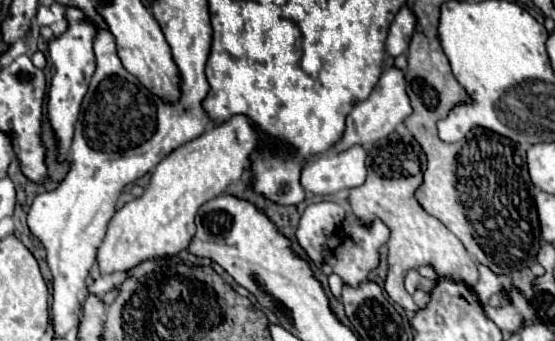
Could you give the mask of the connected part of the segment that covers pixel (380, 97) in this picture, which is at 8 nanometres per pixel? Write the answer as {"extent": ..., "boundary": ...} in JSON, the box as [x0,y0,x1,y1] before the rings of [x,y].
{"extent":[332,67,412,151],"boundary":[[[390,67],[380,75],[380,81],[374,87],[374,91],[370,93],[370,97],[366,101],[354,105],[354,109],[350,111],[350,115],[346,119],[346,131],[340,137],[340,141],[332,147],[332,151],[350,149],[354,145],[368,145],[382,137],[388,137],[396,129],[396,125],[400,125],[410,113],[412,113],[412,107],[410,107],[406,89],[404,89],[404,73],[396,67]]]}

